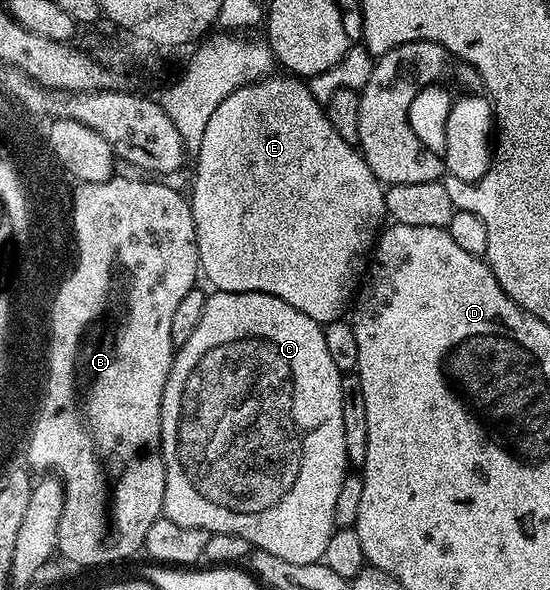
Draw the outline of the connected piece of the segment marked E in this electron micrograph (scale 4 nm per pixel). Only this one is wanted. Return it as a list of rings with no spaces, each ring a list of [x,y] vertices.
[[[275,72],[268,78],[249,82],[246,86],[240,86],[238,90],[231,92],[223,100],[223,104],[219,104],[219,108],[211,112],[211,120],[207,120],[207,129],[203,131],[203,140],[199,144],[195,162],[197,162],[197,175],[191,178],[191,190],[193,186],[191,205],[197,233],[197,260],[204,281],[206,278],[213,285],[214,291],[263,292],[279,300],[287,300],[291,308],[299,308],[303,316],[311,316],[311,320],[322,324],[338,321],[344,315],[341,313],[344,310],[346,313],[350,309],[362,285],[371,251],[386,221],[386,187],[377,179],[375,172],[371,172],[360,149],[354,143],[343,140],[343,136],[339,136],[335,128],[331,128],[331,120],[327,120],[324,105],[313,98],[308,85],[300,77]]]

